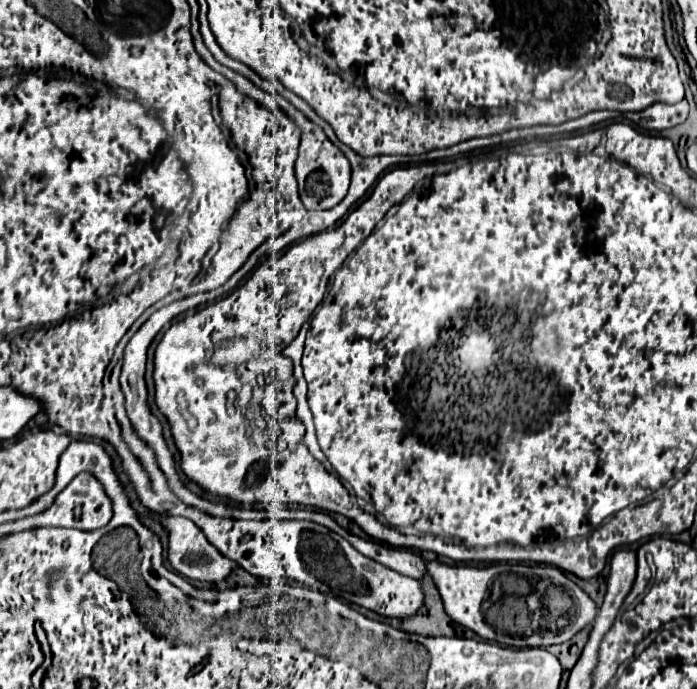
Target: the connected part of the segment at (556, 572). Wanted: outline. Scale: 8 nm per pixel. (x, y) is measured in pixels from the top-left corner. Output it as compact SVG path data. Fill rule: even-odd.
M440 560L426 562L426 572L432 576L442 600L446 614L480 634L484 640L498 642L510 648L544 648L550 644L562 644L570 640L578 630L596 618L596 604L588 594L578 588L560 568L556 566L528 566L528 564L490 564L490 566L448 566ZM570 588L578 588L578 600L570 596Z

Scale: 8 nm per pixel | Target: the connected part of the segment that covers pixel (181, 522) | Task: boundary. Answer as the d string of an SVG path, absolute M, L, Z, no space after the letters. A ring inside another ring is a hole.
M162 518L164 526L168 528L170 532L170 564L172 568L184 576L184 578L190 578L190 580L202 580L202 582L210 582L210 584L216 584L216 582L222 582L230 576L230 572L236 568L236 564L230 560L230 558L224 558L204 536L204 532L192 524L188 518Z

